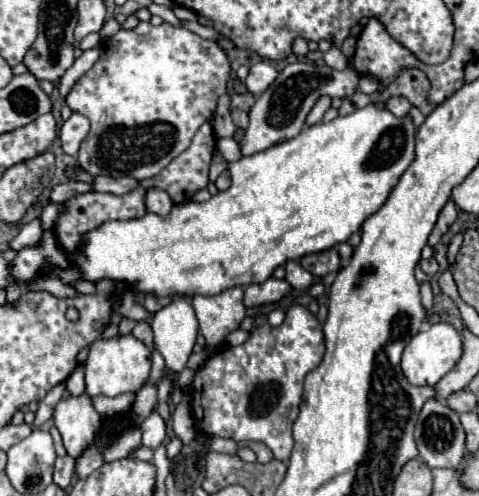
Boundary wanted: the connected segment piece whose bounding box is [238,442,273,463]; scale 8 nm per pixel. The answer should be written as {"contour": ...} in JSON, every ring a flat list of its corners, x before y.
{"contour":[[239,442,238,447,239,448,248,447,248,448,252,449,257,456,257,461,260,463,267,463,273,459,273,454,270,451,270,449,262,443]]}

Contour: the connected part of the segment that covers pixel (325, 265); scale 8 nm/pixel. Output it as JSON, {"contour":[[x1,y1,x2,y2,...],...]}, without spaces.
{"contour":[[328,249,328,251,320,251,320,253,302,257,300,265,312,275,322,277,328,273,336,273,340,269,340,255,338,255,338,249]]}

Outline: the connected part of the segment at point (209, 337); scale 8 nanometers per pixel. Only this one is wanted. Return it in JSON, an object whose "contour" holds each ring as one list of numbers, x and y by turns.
{"contour":[[242,287,226,289,216,297,192,297,192,307,196,311,200,333,206,339,206,347,218,347,228,333,236,331,246,315,242,303]]}

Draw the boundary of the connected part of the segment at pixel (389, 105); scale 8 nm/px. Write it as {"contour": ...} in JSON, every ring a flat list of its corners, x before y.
{"contour":[[390,97,386,103,386,109,390,113,394,113,396,117,406,117,410,113,410,101,404,101,404,97]]}

